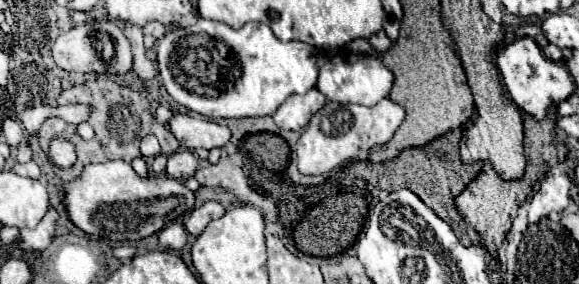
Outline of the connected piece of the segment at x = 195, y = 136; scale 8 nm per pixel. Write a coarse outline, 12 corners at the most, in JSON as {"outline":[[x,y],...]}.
{"outline":[[173,115],[169,127],[181,147],[213,149],[231,139],[227,125]]}

